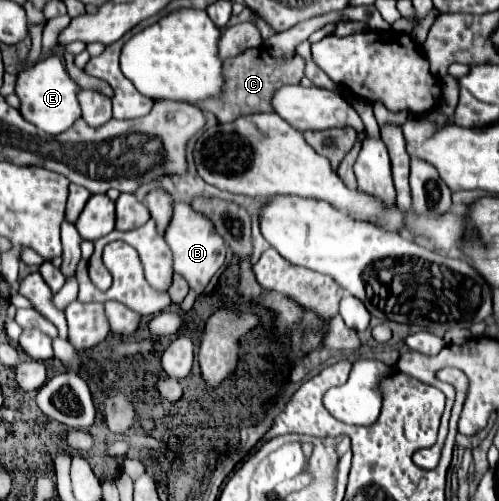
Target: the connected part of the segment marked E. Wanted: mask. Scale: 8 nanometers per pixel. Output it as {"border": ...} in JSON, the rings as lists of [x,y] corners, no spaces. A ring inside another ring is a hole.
{"border":[[[58,56],[40,60],[36,66],[32,66],[30,70],[24,70],[18,74],[18,82],[16,82],[16,94],[22,102],[20,106],[20,114],[36,124],[40,130],[56,136],[60,132],[66,132],[80,116],[80,102],[78,102],[78,92],[82,88],[68,76],[68,72],[64,70],[64,62]]]}

